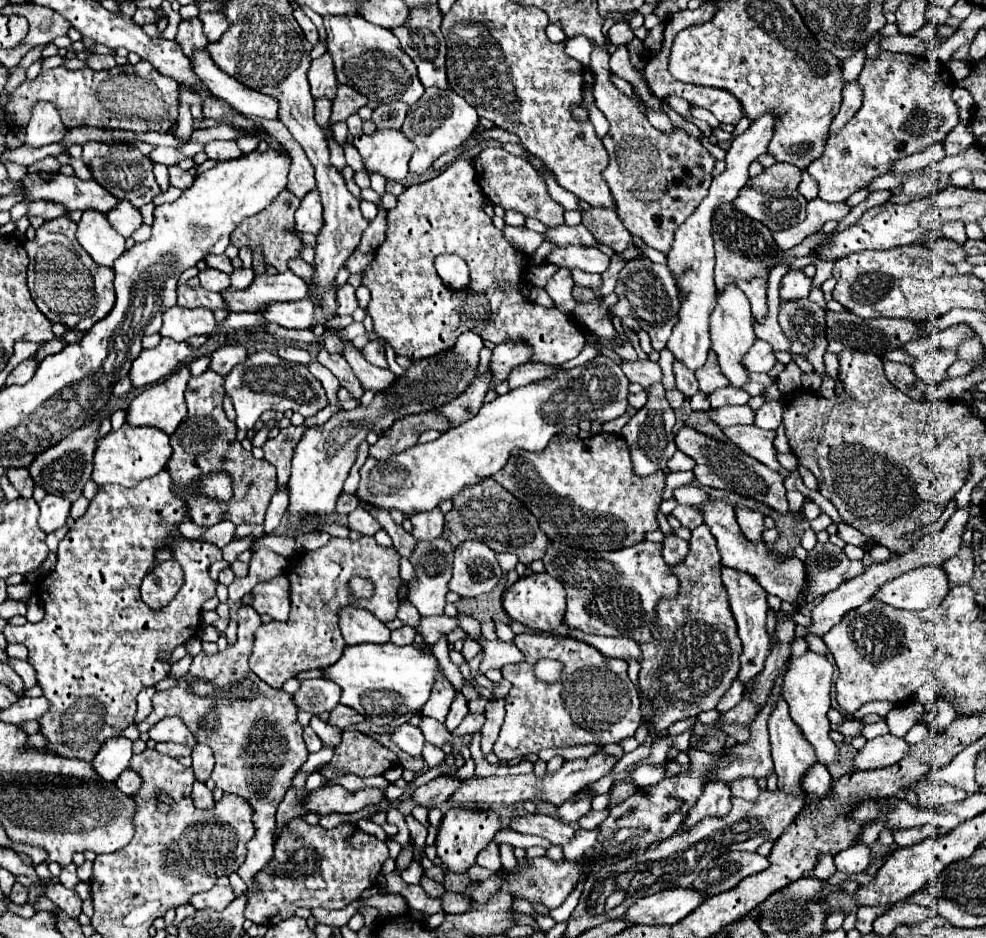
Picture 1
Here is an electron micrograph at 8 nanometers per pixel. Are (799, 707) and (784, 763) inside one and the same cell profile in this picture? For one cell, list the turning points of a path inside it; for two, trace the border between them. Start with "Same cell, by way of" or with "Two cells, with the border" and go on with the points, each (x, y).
Two cells, with the border (782, 697), (789, 705), (789, 712), (793, 722), (799, 726), (807, 740), (813, 745), (818, 761)

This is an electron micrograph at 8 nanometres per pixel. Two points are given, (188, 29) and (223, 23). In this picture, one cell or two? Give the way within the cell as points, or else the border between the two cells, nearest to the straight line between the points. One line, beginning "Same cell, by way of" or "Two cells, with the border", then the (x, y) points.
Two cells, with the border (198, 16), (201, 19), (203, 25), (203, 34), (204, 37), (207, 37), (208, 43)

